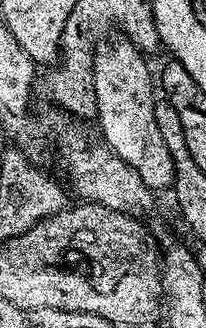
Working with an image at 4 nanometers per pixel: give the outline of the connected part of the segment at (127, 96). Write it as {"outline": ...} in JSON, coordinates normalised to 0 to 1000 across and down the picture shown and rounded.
{"outline":[[[578,119],[549,137],[471,146],[447,177],[447,274],[466,293],[461,366],[485,369],[485,405],[500,439],[539,454],[553,476],[607,491],[689,546],[689,558],[728,579],[840,573],[854,549],[845,497],[825,485],[825,460],[806,460],[806,436],[786,427],[786,399],[767,399],[767,363],[748,363],[762,299],[748,284],[748,223],[718,213],[704,165],[665,149],[636,125]]]}

